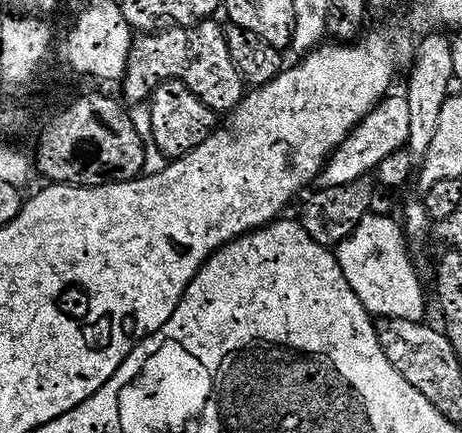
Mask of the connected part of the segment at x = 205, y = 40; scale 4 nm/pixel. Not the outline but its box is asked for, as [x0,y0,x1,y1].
[122,21,246,111]

